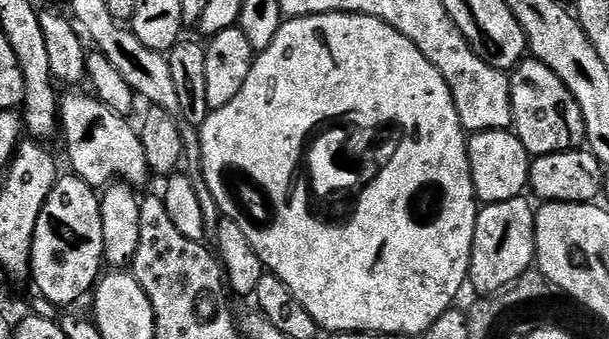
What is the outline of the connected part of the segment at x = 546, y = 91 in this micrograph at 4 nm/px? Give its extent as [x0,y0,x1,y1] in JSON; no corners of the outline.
[511,57,585,156]

